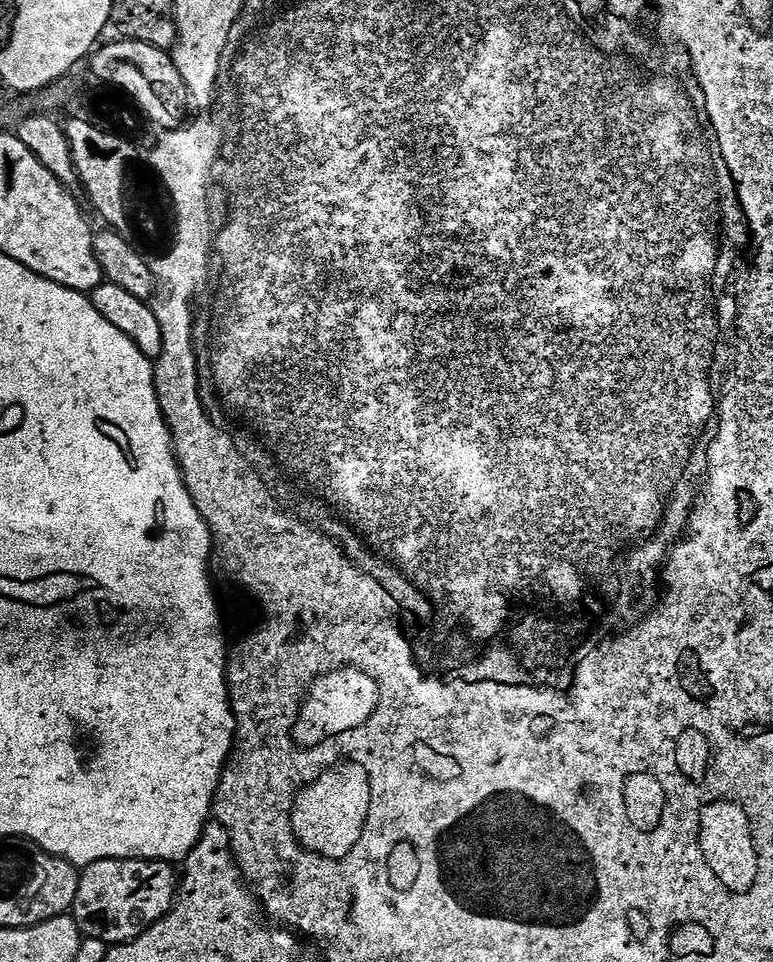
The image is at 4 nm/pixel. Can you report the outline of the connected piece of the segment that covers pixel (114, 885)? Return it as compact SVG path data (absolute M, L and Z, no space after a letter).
M103 860L102 862L94 862L88 865L87 868L80 872L80 881L78 882L78 894L74 898L70 914L76 919L76 924L80 927L81 933L85 937L88 936L92 940L101 940L104 946L115 946L118 944L127 944L130 940L137 940L139 936L151 926L151 924L157 924L160 919L165 916L173 904L176 902L176 894L178 891L178 872L176 872L171 863L167 860Z

